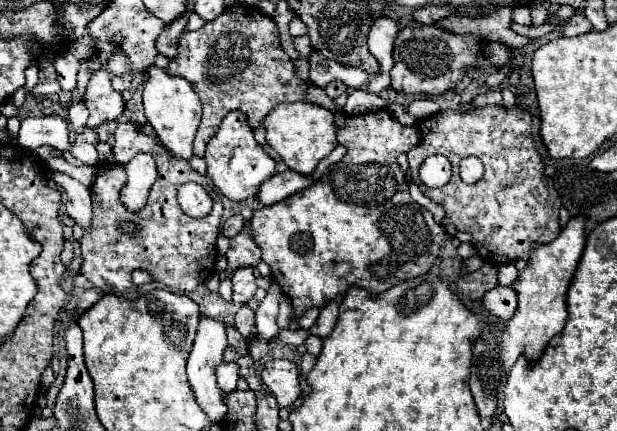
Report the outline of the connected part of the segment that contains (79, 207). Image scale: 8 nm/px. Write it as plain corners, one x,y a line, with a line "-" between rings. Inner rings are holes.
51,172
51,178
61,186
65,188
67,192
67,216
79,224
83,228
83,232
89,232
93,226
91,226
91,220
93,220
93,212
91,212
91,196
89,196
89,188
83,186
81,182
69,178
67,174
61,174
61,172

